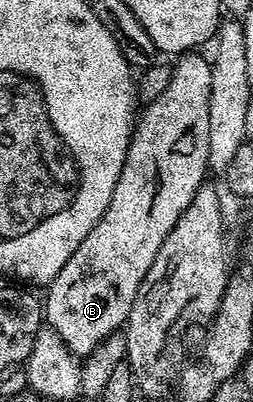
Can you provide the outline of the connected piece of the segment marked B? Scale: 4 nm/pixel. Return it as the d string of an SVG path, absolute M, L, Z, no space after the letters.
M201 52L182 54L174 62L177 63L172 63L171 80L167 84L167 88L163 88L163 92L159 92L159 96L155 96L155 100L140 111L133 136L129 142L127 160L123 164L123 172L119 174L119 184L115 184L115 192L111 192L111 204L107 204L107 212L103 212L103 216L99 216L99 224L95 224L95 228L91 228L91 232L87 232L87 236L83 236L83 244L79 244L79 248L75 248L75 252L71 252L71 260L67 260L67 264L63 264L63 268L59 268L59 272L52 282L48 283L49 295L44 295L43 298L43 318L47 326L62 338L63 344L70 352L78 356L92 353L100 342L105 342L124 327L127 316L131 312L131 304L135 304L139 284L143 284L143 276L147 276L147 268L151 268L151 264L155 264L155 256L159 252L159 248L163 248L163 240L167 240L167 234L171 232L171 228L175 228L179 216L183 216L183 212L187 212L187 204L191 204L191 200L195 200L195 192L199 192L199 188L206 181L205 174L210 173L208 125L211 105L211 62L208 57L205 59Z

